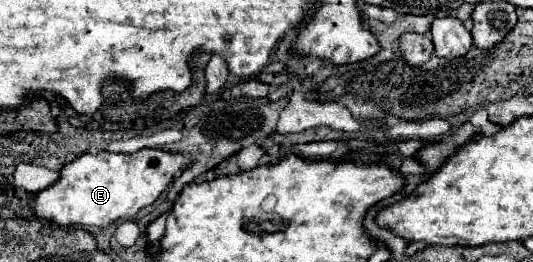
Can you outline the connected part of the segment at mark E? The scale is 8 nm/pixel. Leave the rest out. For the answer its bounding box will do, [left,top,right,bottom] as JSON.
[31,149,187,227]

